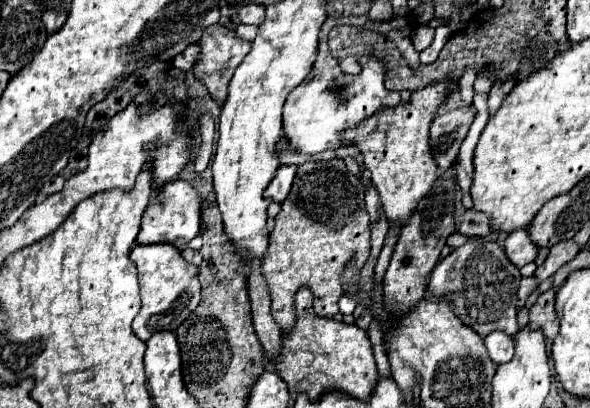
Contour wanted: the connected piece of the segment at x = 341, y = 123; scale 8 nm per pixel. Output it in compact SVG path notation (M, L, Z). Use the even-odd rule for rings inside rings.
M329 18L319 32L319 56L309 78L305 78L305 82L301 82L293 94L289 94L283 108L283 132L289 138L291 150L299 154L317 154L339 148L341 132L345 132L345 128L357 126L381 106L397 106L401 102L399 92L385 88L383 72L364 72L363 68L359 75L349 76L339 68L339 62L327 48L327 34L331 26L333 18Z

